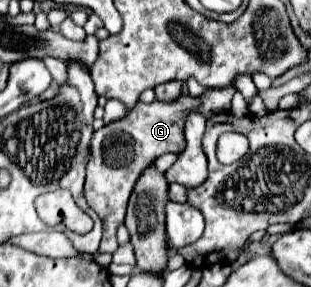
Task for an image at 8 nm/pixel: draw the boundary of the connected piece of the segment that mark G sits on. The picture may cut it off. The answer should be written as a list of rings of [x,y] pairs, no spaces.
[[[234,87],[226,89],[206,89],[202,97],[182,95],[176,101],[154,101],[150,105],[138,103],[132,113],[126,117],[104,125],[100,131],[92,137],[92,155],[86,167],[86,185],[84,185],[84,197],[88,205],[98,213],[98,217],[104,221],[104,235],[100,243],[100,251],[114,253],[116,243],[116,227],[124,221],[126,215],[126,203],[134,189],[136,179],[146,169],[148,163],[158,159],[164,153],[180,153],[186,147],[184,139],[184,119],[186,111],[196,109],[206,119],[212,113],[230,111],[230,99],[236,93]]]

